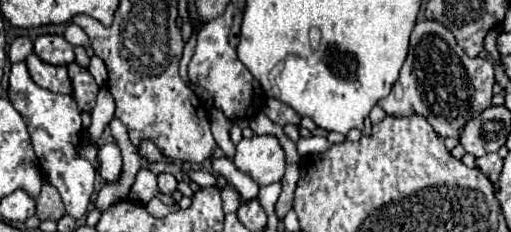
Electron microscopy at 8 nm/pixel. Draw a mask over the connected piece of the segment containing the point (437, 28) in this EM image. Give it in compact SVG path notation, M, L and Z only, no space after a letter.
M419 21L411 33L411 45L409 55L401 67L399 79L393 85L391 93L379 101L379 107L385 109L387 115L411 115L419 113L423 115L435 129L439 137L459 137L463 131L463 125L473 117L481 115L489 105L493 97L493 65L487 59L471 59L455 41L451 31L443 27L437 21Z

